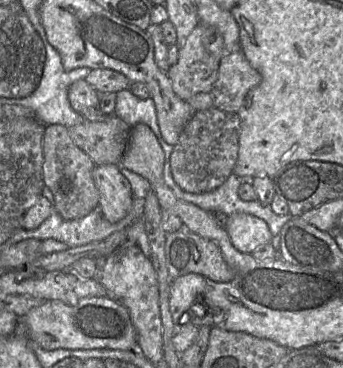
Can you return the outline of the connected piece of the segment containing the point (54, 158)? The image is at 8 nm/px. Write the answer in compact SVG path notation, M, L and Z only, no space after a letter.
M60 124L45 127L43 137L43 180L54 196L54 208L65 220L81 219L99 207L99 192L93 177L95 163L73 141L68 128Z

